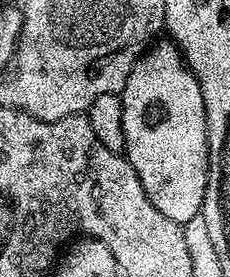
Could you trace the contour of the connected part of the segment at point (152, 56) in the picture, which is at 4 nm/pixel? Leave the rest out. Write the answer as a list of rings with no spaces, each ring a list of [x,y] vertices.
[[[169,39],[162,40],[151,44],[138,58],[120,94],[122,130],[126,144],[124,156],[127,163],[136,171],[148,199],[152,199],[152,207],[156,207],[160,215],[168,215],[168,219],[186,227],[193,217],[195,220],[201,214],[204,191],[208,183],[210,160],[204,95],[200,95],[200,85],[196,83],[192,71],[186,66],[186,60],[182,58],[182,52],[177,45]]]

